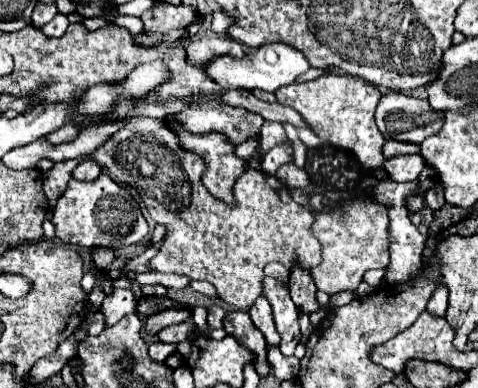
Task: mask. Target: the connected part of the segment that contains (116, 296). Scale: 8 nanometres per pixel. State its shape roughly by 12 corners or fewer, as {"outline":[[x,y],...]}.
{"outline":[[118,288],[106,296],[100,310],[106,324],[114,326],[134,312],[134,292]]}

